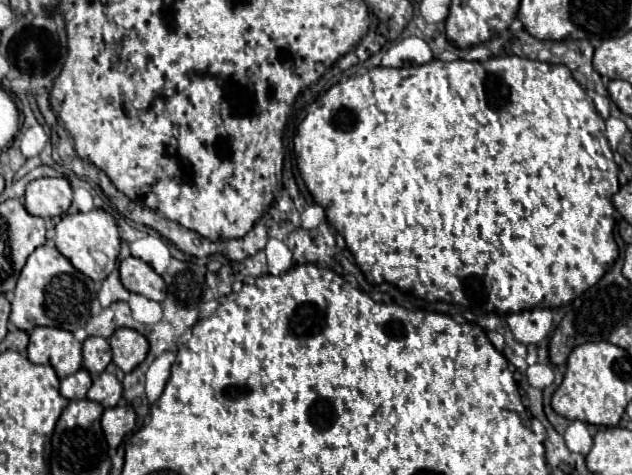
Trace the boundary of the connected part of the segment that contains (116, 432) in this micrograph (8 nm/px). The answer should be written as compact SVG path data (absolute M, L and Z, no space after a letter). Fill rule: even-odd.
M117 405L117 407L105 409L101 417L101 425L103 425L103 433L105 433L109 447L117 447L123 441L123 437L129 431L133 431L135 419L137 417L131 405Z

